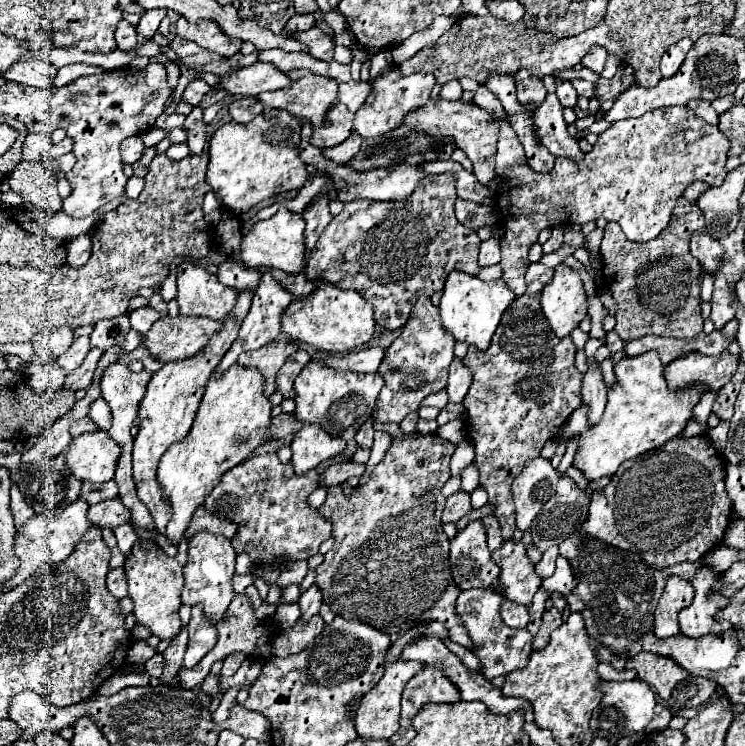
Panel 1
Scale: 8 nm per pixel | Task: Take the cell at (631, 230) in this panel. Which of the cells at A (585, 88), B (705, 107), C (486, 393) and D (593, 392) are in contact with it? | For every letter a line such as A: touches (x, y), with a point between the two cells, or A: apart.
A: apart
B: touches (700, 117)
C: touches (525, 282)
D: apart

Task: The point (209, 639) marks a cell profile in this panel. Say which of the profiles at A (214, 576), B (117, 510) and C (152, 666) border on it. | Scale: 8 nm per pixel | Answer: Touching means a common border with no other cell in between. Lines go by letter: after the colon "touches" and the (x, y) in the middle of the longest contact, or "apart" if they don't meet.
A: touches (204, 613)
B: apart
C: apart

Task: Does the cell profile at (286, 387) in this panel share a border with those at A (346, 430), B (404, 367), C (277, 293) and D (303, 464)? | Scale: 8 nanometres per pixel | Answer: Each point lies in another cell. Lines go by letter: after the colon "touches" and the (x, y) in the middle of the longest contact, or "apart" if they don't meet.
A: touches (297, 376)
B: apart
C: apart
D: apart

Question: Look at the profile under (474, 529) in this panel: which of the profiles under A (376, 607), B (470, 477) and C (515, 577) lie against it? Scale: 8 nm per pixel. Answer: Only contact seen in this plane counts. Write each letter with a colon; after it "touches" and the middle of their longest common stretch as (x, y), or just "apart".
A: touches (450, 567)
B: apart
C: touches (498, 568)

